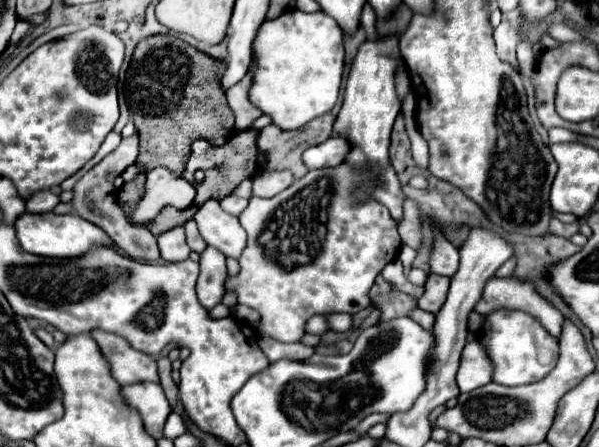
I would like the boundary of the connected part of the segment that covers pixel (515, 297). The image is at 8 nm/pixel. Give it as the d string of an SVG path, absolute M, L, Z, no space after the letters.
M491 277L485 283L481 301L477 303L477 313L485 315L499 307L507 309L521 309L537 317L545 329L549 329L551 335L559 337L563 315L557 311L557 307L543 297L533 281L523 281L519 277Z

